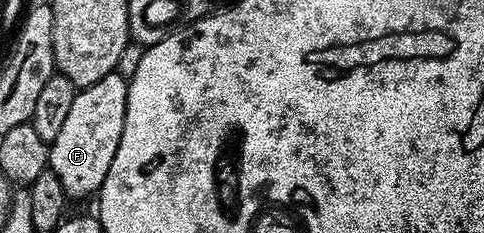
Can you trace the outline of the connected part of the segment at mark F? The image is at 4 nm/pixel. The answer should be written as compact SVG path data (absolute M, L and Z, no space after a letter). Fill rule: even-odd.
M120 70L112 71L107 73L107 77L99 77L95 85L80 88L67 113L63 130L53 143L48 144L48 170L59 177L70 200L96 196L107 177L107 169L111 169L115 149L119 149L127 109L129 81L121 74Z

